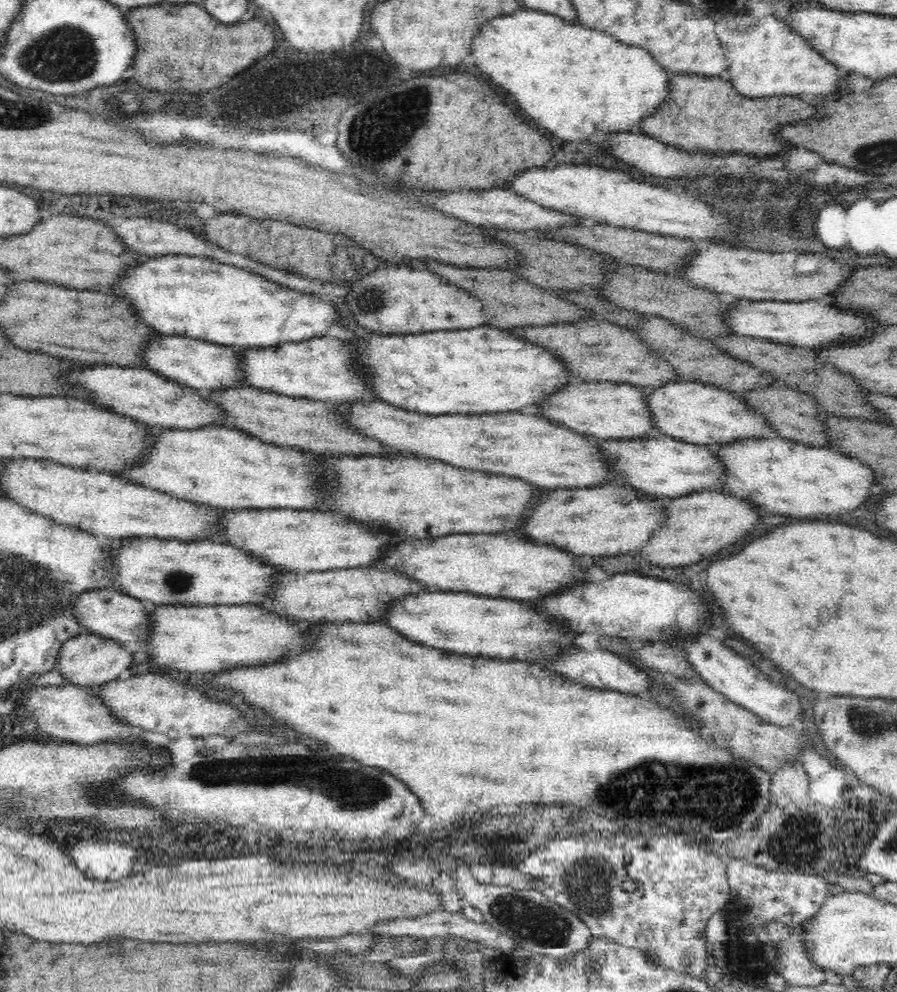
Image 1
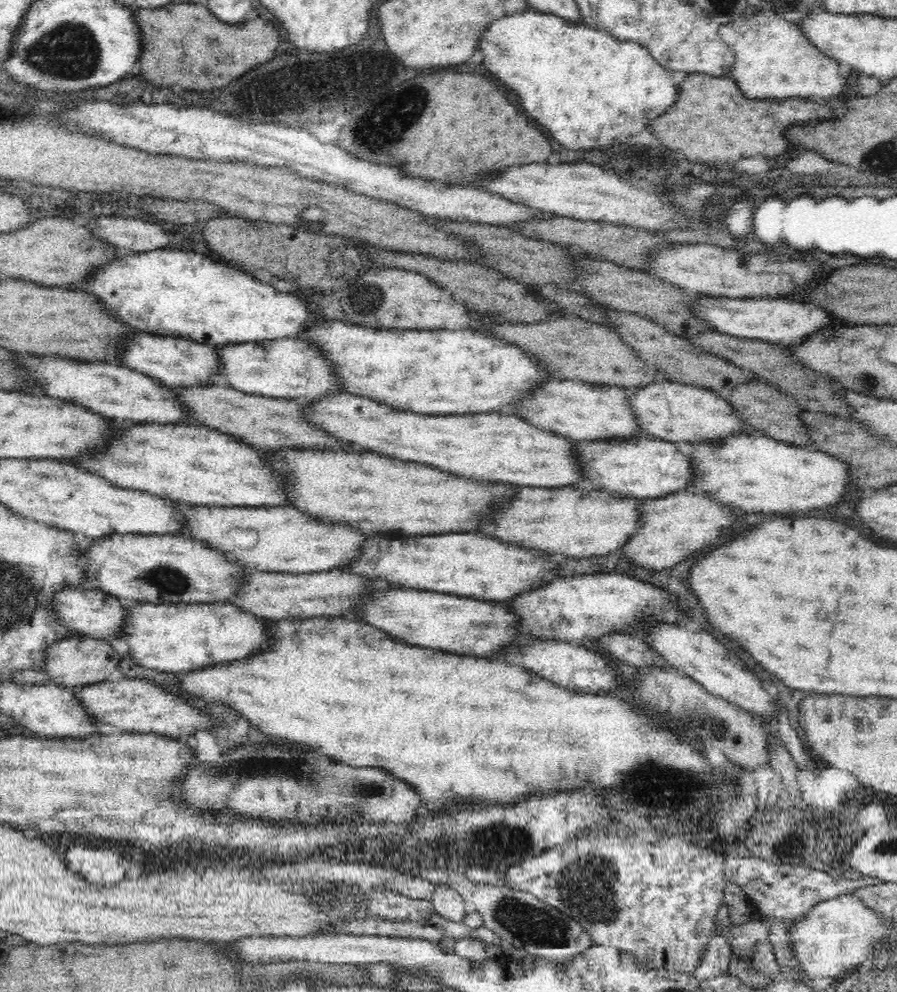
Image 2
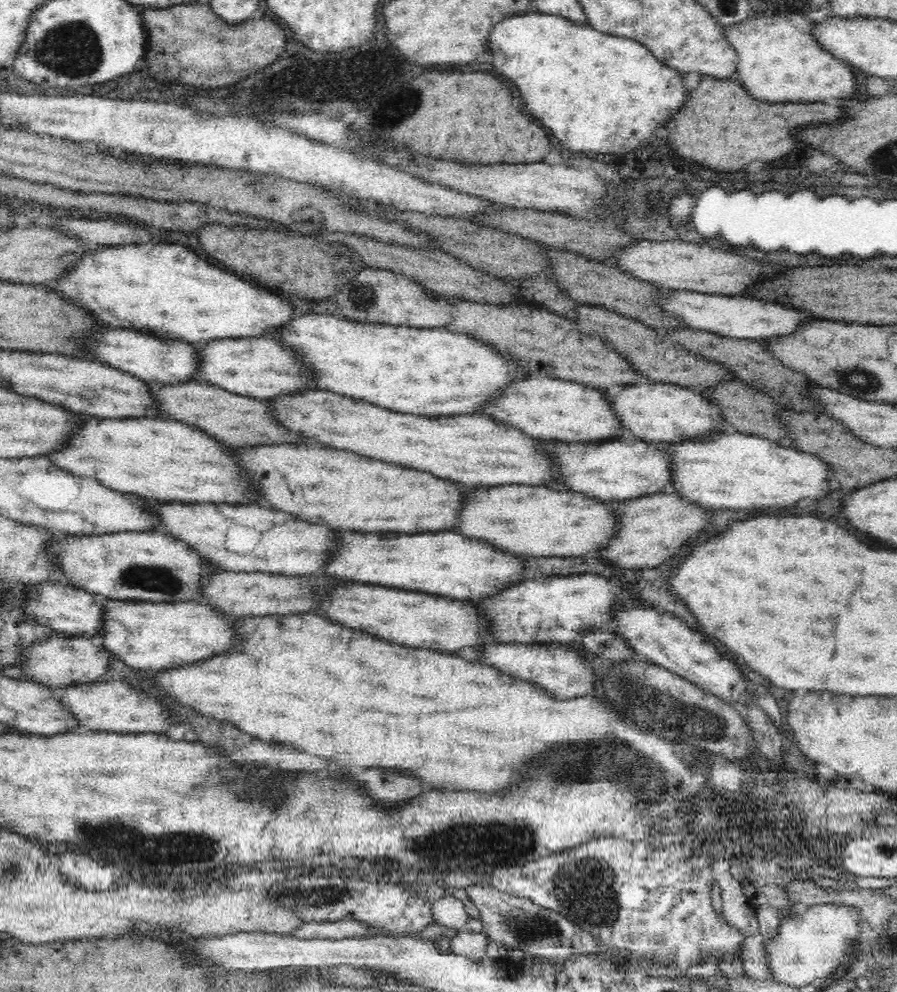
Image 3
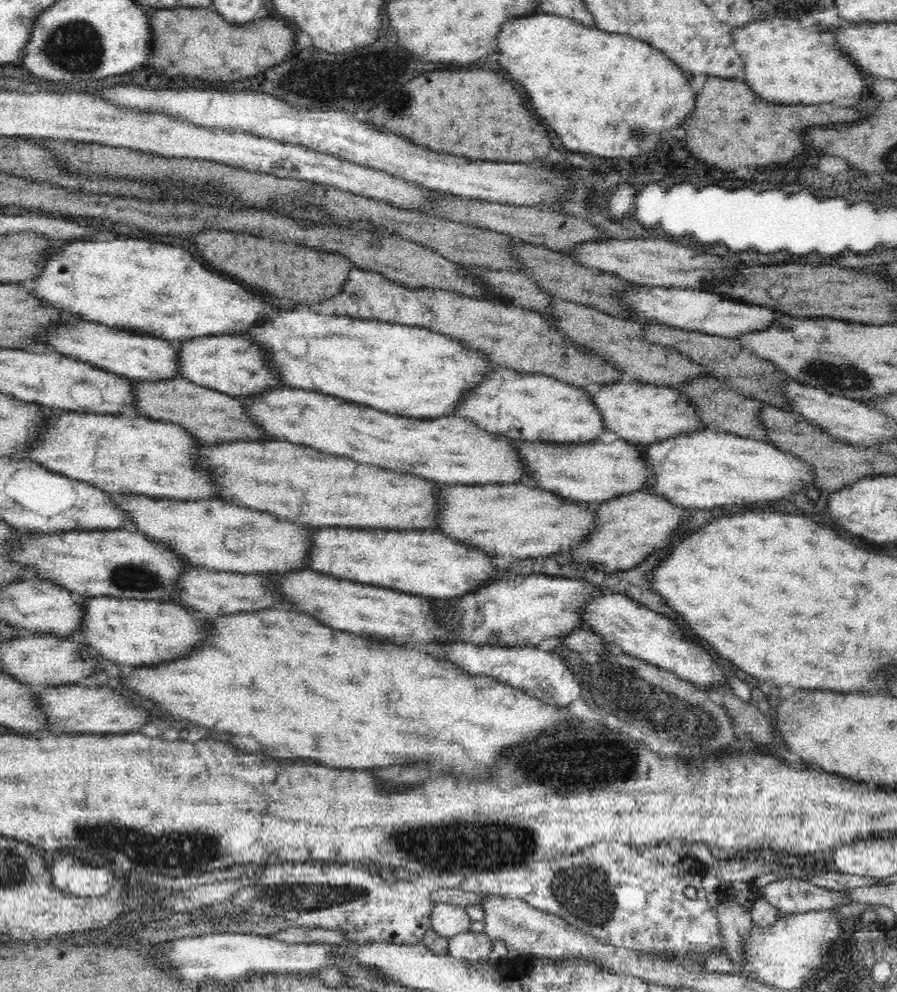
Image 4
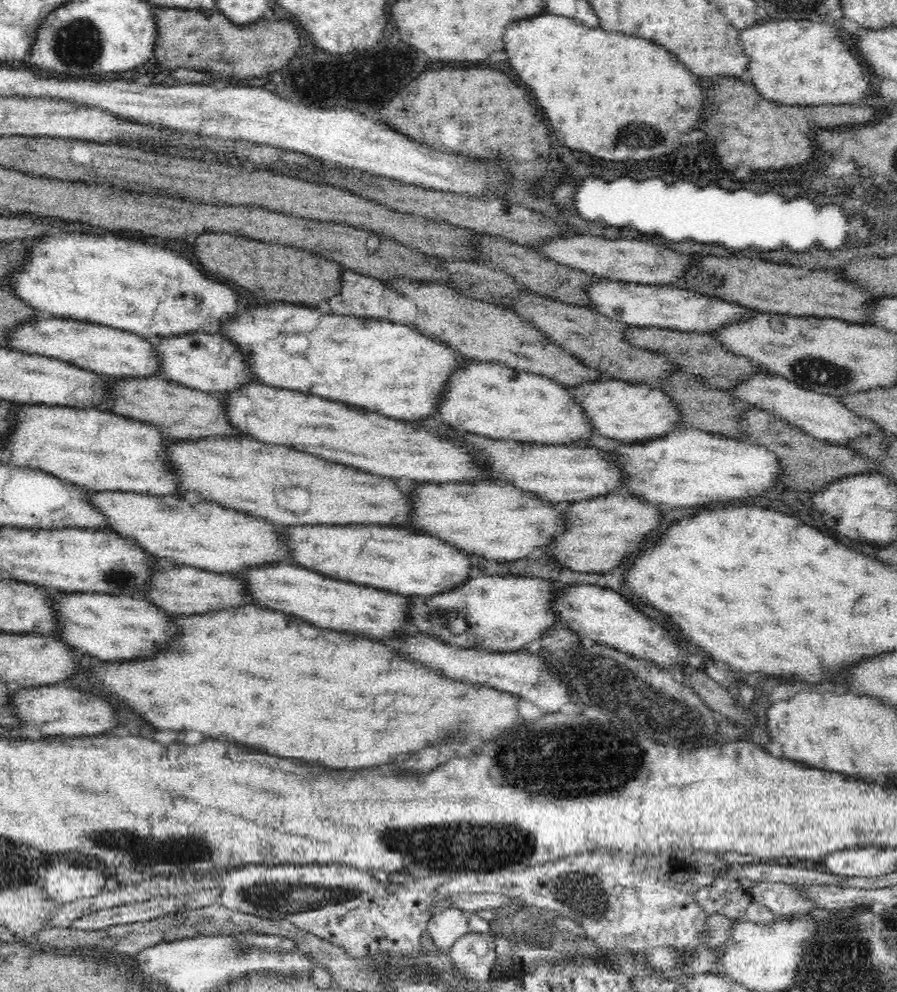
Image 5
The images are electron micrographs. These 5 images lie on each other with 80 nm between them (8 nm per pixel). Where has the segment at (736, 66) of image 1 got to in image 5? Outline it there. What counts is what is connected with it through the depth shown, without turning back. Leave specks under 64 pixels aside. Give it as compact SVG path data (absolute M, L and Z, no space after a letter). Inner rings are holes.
M772 20L766 24L750 26L738 32L740 48L746 56L750 56L748 72L754 88L762 98L780 102L786 106L818 106L818 104L840 104L848 100L860 100L868 88L868 80L864 78L862 64L858 58L834 36L834 30L828 24L810 24L802 26L802 22L794 20Z

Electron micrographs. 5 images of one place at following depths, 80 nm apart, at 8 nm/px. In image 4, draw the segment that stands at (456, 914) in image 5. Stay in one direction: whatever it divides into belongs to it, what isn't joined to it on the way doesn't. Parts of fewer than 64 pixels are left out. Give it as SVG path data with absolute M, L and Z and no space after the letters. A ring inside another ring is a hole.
M452 902L435 903L431 912L432 930L441 937L450 938L470 928L466 909Z

